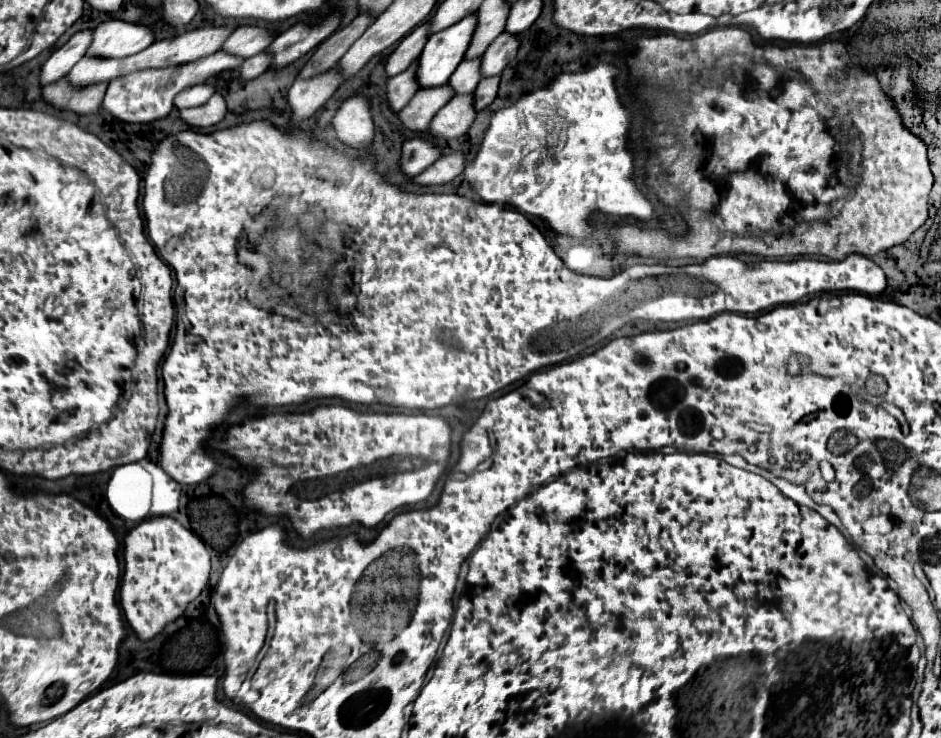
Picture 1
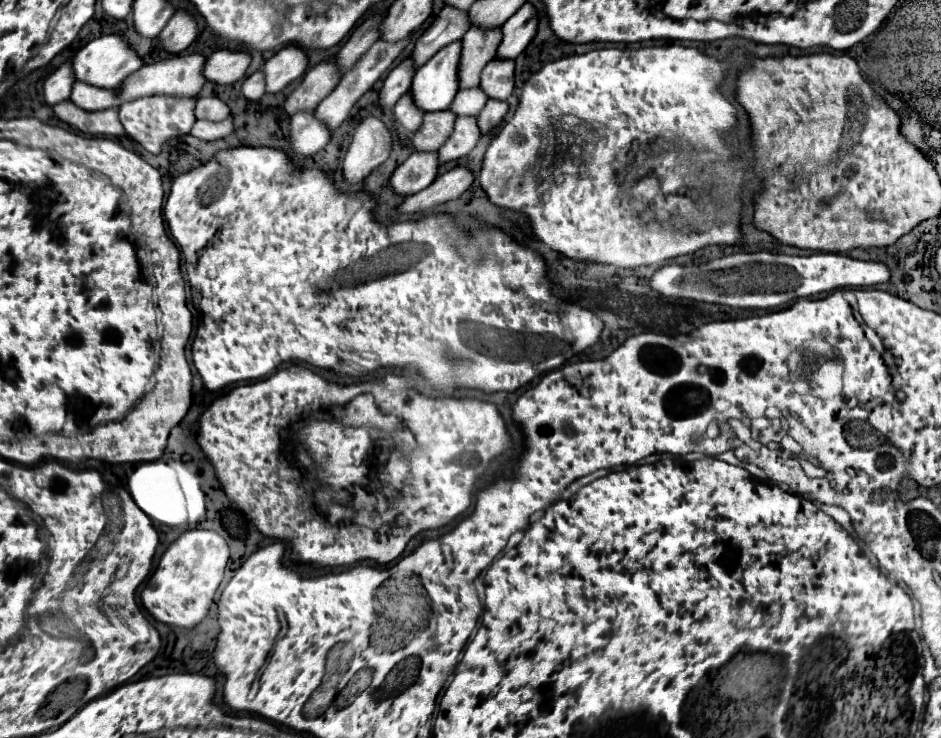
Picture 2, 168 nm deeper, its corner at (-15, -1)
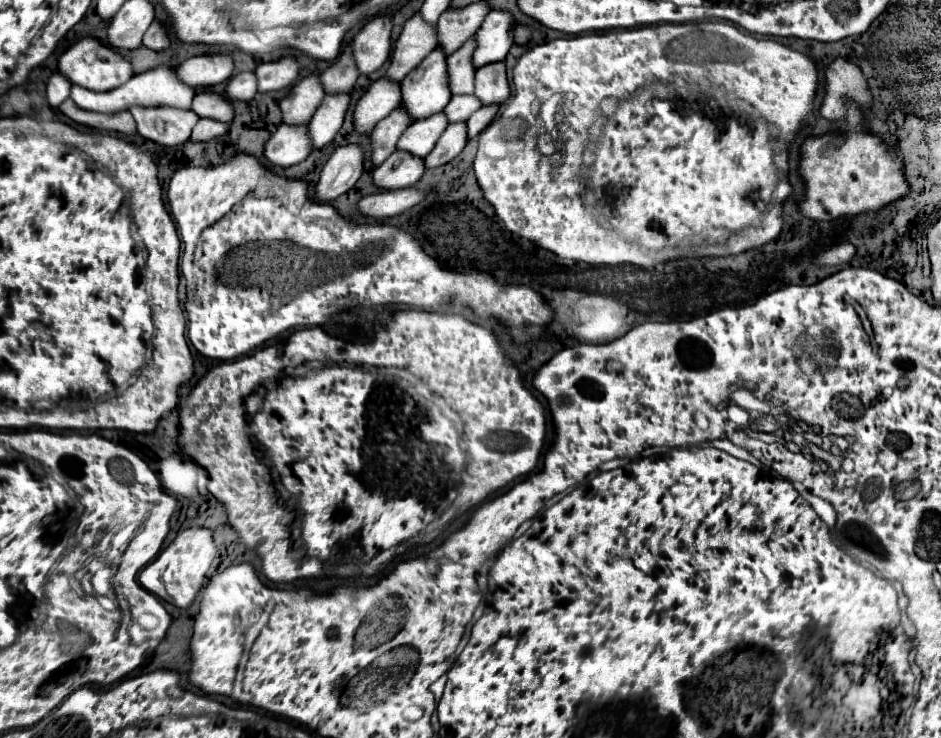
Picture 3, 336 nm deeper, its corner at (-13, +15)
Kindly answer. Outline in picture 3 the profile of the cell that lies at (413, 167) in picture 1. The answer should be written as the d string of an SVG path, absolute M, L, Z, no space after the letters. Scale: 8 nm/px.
M394 152L372 172L372 178L378 188L398 190L414 186L422 178L424 170L424 160L406 152Z

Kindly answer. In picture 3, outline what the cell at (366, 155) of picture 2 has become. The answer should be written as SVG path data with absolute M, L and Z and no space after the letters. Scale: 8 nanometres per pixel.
M356 144L338 148L320 172L316 186L316 198L320 202L332 202L340 194L348 192L362 174L362 150Z

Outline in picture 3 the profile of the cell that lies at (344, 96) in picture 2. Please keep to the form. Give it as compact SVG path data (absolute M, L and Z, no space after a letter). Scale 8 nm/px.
M344 94L324 96L322 104L318 106L316 114L312 116L312 120L308 124L308 136L312 140L314 150L320 150L334 140L334 136L342 128L348 104L350 104L348 94L346 96Z

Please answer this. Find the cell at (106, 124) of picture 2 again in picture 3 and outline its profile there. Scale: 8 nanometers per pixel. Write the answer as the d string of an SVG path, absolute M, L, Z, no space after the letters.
M66 100L66 104L60 106L60 112L74 120L76 124L96 128L96 130L108 130L108 132L120 132L120 134L134 134L136 124L130 112L120 112L120 114L98 114L98 112L88 112L78 108L72 100Z

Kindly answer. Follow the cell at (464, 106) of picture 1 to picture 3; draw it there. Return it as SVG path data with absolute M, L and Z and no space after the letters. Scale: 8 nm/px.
M450 124L442 134L442 138L438 140L436 148L424 158L426 168L438 168L448 164L462 152L464 146L466 146L466 124Z

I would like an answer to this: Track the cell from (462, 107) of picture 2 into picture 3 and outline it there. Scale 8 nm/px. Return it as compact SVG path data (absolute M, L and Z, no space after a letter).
M452 96L452 100L444 108L444 114L446 114L450 124L466 122L480 106L482 104L480 104L480 100L476 96Z

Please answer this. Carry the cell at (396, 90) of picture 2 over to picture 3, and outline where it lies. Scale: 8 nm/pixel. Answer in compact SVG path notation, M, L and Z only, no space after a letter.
M386 78L376 80L354 110L354 130L360 134L370 134L378 120L384 120L394 108L400 106L400 102L400 84L394 84Z

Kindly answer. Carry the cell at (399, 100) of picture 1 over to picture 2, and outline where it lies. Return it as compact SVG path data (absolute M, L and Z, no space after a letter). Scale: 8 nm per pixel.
M408 92L404 96L400 96L400 100L394 104L394 122L396 122L396 130L400 134L400 138L406 142L422 124L422 114L420 108L416 108L416 104L412 104L412 96L408 96Z

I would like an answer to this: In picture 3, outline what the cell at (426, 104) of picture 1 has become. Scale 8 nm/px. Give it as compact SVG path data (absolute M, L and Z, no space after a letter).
M444 112L434 114L428 120L416 120L400 136L400 140L396 144L396 150L408 152L408 154L418 156L418 158L424 158L432 152L434 144L438 142L438 138L446 130L446 126L448 126L448 120L446 120Z

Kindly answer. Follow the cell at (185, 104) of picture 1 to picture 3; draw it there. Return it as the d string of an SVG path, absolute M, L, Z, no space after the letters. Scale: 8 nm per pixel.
M212 92L196 94L192 108L200 118L212 118L212 120L226 122L226 124L230 124L234 118L234 110L232 110L230 102Z

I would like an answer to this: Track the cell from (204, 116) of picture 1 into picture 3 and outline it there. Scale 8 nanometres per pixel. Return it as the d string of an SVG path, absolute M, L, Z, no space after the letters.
M200 118L198 124L192 130L192 142L208 142L212 138L218 138L222 134L228 132L228 124L216 122L216 120L208 120L208 118Z

